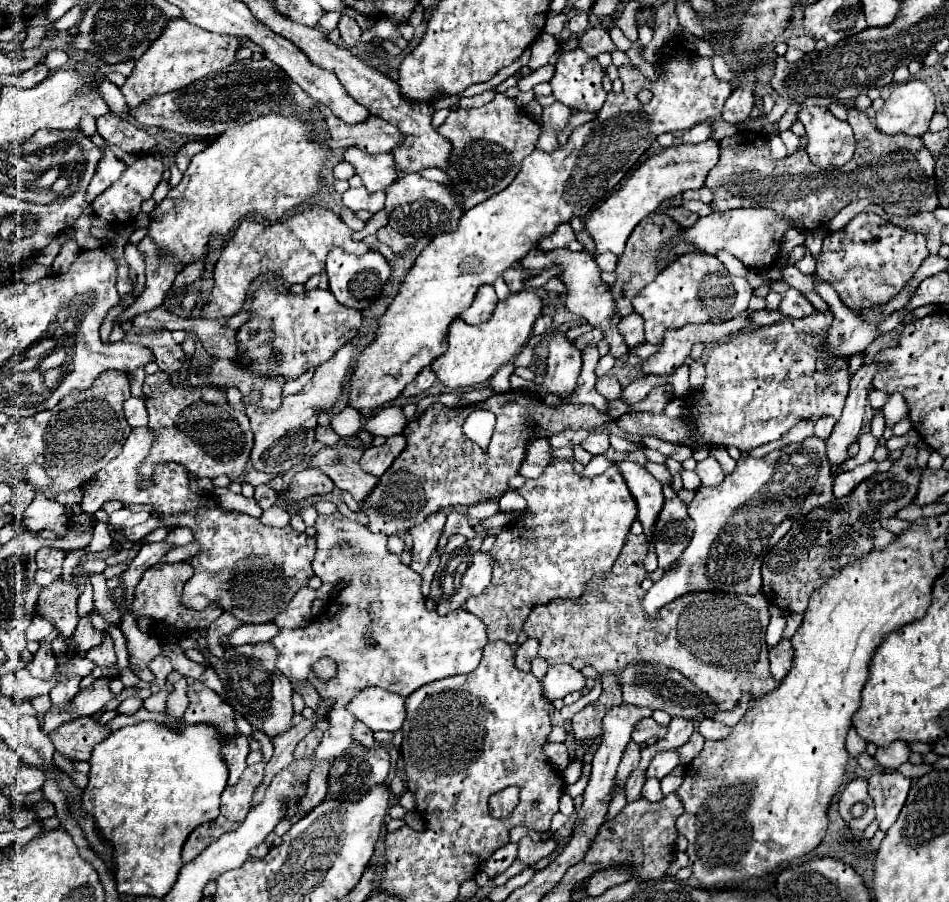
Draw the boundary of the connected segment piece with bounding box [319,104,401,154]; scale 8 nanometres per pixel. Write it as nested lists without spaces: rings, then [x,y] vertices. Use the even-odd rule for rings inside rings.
[[[319,104],[319,108],[323,108],[323,116],[327,116],[327,130],[331,132],[333,148],[359,146],[369,154],[379,154],[393,150],[395,144],[399,144],[401,140],[399,130],[377,116],[369,116],[365,122],[351,126],[333,116],[333,112],[327,106]]]

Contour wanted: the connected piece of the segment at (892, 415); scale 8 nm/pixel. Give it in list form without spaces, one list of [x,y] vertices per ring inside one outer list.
[[[891,394],[891,396],[889,396],[883,412],[885,412],[885,418],[887,418],[887,426],[889,426],[889,428],[893,428],[899,420],[903,420],[903,418],[909,416],[907,402],[905,402],[903,396],[899,396],[899,394]]]

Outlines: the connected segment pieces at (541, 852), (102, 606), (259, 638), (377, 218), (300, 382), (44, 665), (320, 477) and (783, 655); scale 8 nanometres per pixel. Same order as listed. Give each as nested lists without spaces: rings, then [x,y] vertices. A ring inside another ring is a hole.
[[[525,836],[525,838],[521,838],[521,840],[517,842],[517,846],[519,846],[517,860],[519,860],[519,862],[525,862],[525,864],[535,864],[535,862],[539,862],[541,858],[549,856],[553,850],[557,850],[559,844],[561,844],[561,842],[559,842],[557,836],[553,836],[553,838],[547,840],[547,842],[533,842],[529,836]]]
[[[95,574],[89,578],[93,592],[95,592],[95,610],[101,618],[105,618],[111,626],[119,626],[119,606],[115,602],[115,598],[109,594],[109,588],[105,586],[105,576],[103,574]]]
[[[261,624],[261,626],[241,626],[229,634],[229,644],[223,646],[223,650],[231,646],[241,646],[241,644],[257,644],[257,642],[267,642],[271,636],[275,636],[279,628],[275,624]]]
[[[381,210],[372,216],[362,231],[353,233],[353,239],[362,241],[365,237],[376,234],[377,231],[386,226],[388,222],[389,216],[387,216],[385,210]]]
[[[307,370],[307,372],[305,372],[305,374],[301,374],[297,380],[293,380],[293,382],[285,382],[285,386],[283,386],[283,398],[287,398],[287,396],[291,396],[291,394],[301,392],[301,390],[303,390],[303,386],[311,380],[311,376],[313,376],[313,370]]]
[[[41,644],[41,648],[37,650],[37,654],[33,654],[31,662],[27,662],[27,670],[31,676],[41,678],[41,680],[49,680],[53,670],[55,670],[57,662],[55,662],[55,654],[47,644]]]
[[[305,468],[301,472],[295,474],[295,478],[289,484],[287,490],[287,500],[303,500],[307,496],[315,496],[315,494],[327,494],[331,492],[335,486],[331,482],[331,478],[327,474],[323,474],[319,468]]]
[[[781,640],[777,646],[769,648],[769,660],[771,660],[771,676],[775,680],[783,680],[793,664],[795,658],[795,648],[791,640]]]

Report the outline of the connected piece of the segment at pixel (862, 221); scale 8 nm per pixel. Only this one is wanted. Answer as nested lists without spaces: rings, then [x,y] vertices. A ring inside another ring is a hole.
[[[859,214],[839,232],[823,240],[823,258],[817,262],[817,274],[837,290],[839,298],[853,309],[867,309],[894,298],[911,278],[911,264],[921,264],[929,256],[925,238],[915,232],[903,232],[877,214]]]

